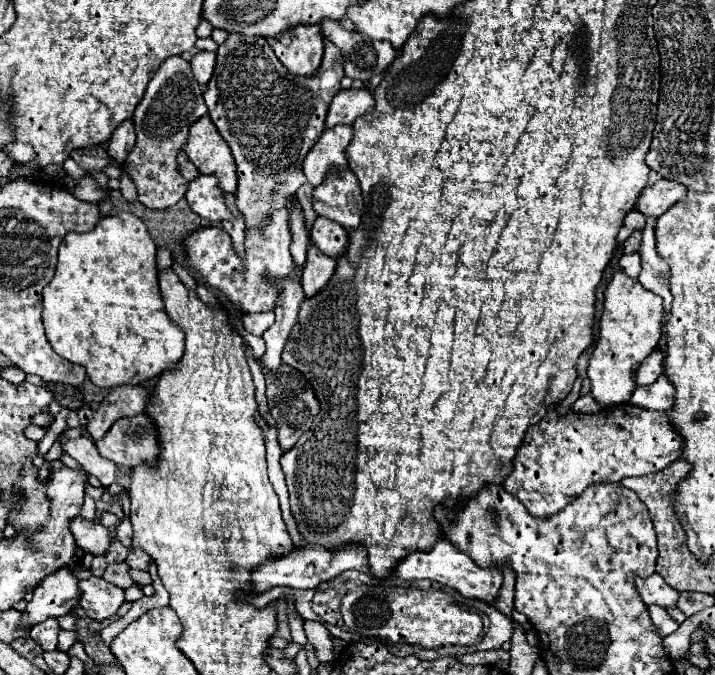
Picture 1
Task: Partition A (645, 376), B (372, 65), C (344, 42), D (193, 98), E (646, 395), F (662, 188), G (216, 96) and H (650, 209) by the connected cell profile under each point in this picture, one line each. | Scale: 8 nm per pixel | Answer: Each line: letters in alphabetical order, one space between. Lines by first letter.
A
B C
D
E
F H
G

